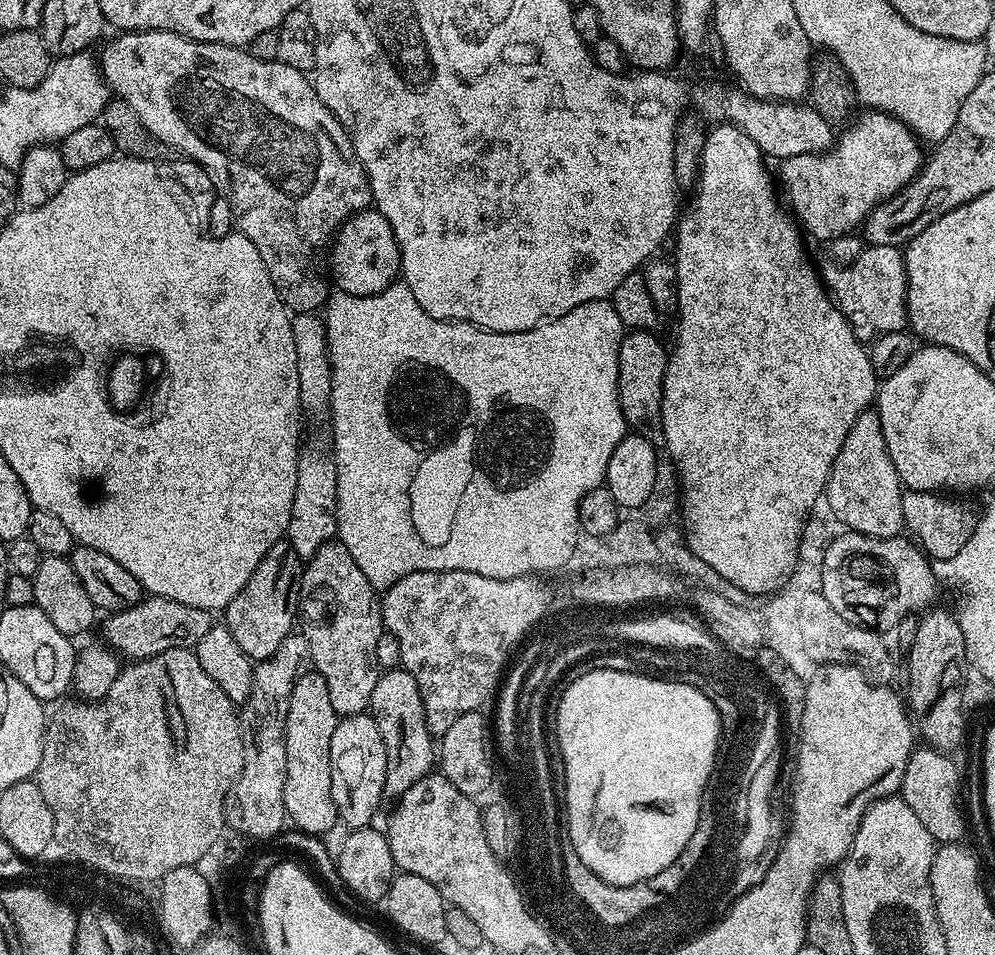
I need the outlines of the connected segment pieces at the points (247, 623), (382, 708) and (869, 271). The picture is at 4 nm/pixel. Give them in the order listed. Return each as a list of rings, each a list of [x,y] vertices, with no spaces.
[[[281,538],[266,550],[266,558],[258,562],[258,570],[250,574],[250,582],[241,590],[227,608],[223,609],[223,623],[234,634],[234,642],[242,646],[249,660],[269,660],[282,646],[288,636],[293,635],[300,607],[300,574],[302,558],[286,538]]]
[[[403,667],[385,669],[371,694],[369,713],[386,746],[385,793],[398,798],[414,782],[429,775],[436,762],[436,744],[425,720],[424,703],[414,676]]]
[[[867,245],[858,258],[841,269],[830,266],[824,270],[836,279],[836,286],[832,288],[837,296],[841,312],[844,313],[848,325],[854,330],[854,334],[861,342],[870,342],[878,336],[885,336],[891,332],[902,332],[908,328],[908,279],[904,269],[904,254],[900,248],[894,246]]]

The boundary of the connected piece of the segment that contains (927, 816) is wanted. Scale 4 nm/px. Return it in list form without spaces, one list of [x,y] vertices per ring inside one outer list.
[[[920,746],[906,762],[899,795],[918,814],[918,822],[926,826],[933,841],[940,844],[955,844],[966,836],[966,812],[962,807],[962,772],[956,769],[951,755],[931,746]]]

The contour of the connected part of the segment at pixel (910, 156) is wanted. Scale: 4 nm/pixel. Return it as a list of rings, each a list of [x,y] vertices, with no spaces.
[[[875,110],[860,114],[855,117],[856,125],[845,127],[828,151],[798,154],[779,165],[778,184],[792,203],[791,215],[816,240],[836,240],[859,229],[874,206],[903,190],[922,167],[921,141],[899,118]]]

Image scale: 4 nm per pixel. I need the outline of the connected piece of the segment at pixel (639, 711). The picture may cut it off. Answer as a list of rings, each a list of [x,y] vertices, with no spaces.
[[[596,669],[586,676],[585,680],[577,680],[574,687],[566,690],[564,704],[558,710],[559,733],[564,740],[564,757],[566,758],[566,804],[568,806],[568,841],[574,846],[578,858],[590,870],[606,883],[616,887],[630,887],[651,881],[660,871],[668,866],[680,854],[690,836],[698,826],[700,800],[703,798],[704,787],[711,778],[711,770],[715,764],[716,747],[720,740],[719,714],[712,705],[710,698],[695,687],[675,680],[655,680],[652,674],[634,672],[615,672],[612,669]]]

